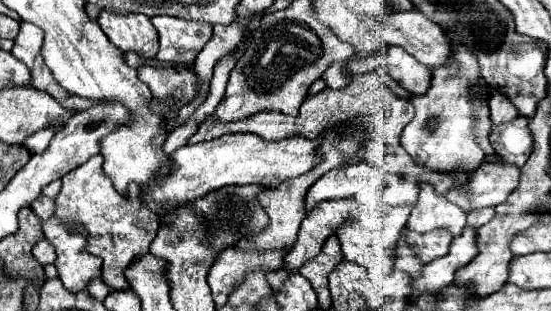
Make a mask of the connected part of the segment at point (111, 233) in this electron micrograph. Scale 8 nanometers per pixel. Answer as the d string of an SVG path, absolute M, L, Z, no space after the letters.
M95 155L87 163L79 165L63 177L61 193L57 195L55 215L65 223L81 223L89 231L87 251L103 259L101 279L115 291L129 289L123 269L139 257L139 253L149 253L149 245L155 239L159 229L159 215L143 207L141 191L135 185L129 187L131 199L123 197L113 185L111 179L103 173L103 157Z

